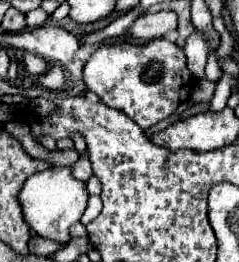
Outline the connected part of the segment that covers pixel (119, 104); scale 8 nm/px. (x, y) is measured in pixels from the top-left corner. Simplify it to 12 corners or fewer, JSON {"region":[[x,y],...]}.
{"region":[[168,40],[100,46],[86,86],[142,130],[190,98]]}

